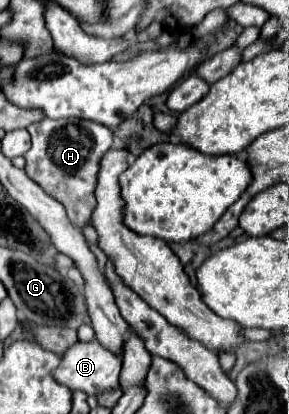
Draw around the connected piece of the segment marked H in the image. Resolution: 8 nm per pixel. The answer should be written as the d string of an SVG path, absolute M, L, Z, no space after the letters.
M45 119L27 127L31 135L31 149L25 153L25 171L63 207L75 227L91 225L91 211L95 209L95 183L99 161L113 147L113 133L109 127L87 119Z

